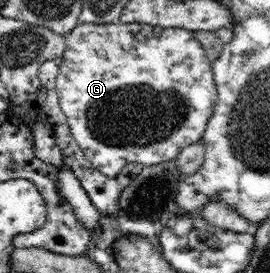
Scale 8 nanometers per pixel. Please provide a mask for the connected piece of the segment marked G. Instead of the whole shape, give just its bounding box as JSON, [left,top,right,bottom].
[55,22,217,177]

